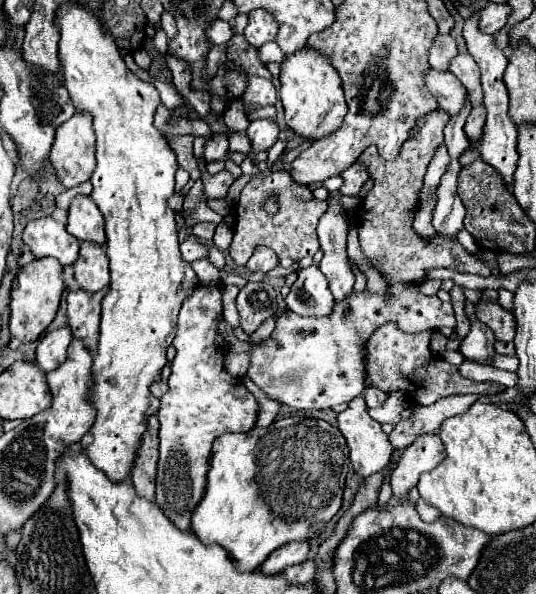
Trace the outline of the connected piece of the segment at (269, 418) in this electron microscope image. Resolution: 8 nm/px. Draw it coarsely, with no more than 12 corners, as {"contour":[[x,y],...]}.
{"contour":[[248,376],[242,383],[260,405],[256,426],[274,422],[281,404],[270,400]]}

